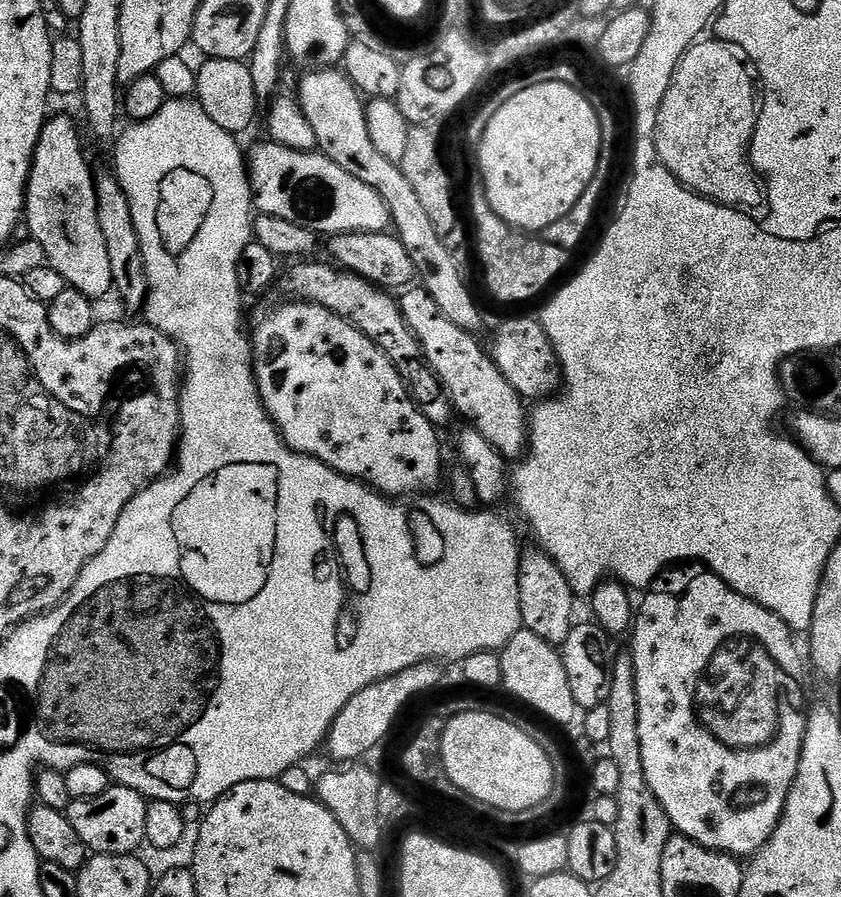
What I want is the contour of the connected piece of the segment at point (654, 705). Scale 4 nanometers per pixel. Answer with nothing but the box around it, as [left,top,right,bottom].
[630,562,808,858]

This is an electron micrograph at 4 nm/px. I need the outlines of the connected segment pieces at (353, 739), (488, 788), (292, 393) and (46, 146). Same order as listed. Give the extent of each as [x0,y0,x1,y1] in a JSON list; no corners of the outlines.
[[326,662,441,762],[440,712,555,812],[250,302,440,498],[24,116,113,302]]

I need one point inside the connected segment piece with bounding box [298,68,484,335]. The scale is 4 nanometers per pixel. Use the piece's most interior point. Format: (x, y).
(335, 109)

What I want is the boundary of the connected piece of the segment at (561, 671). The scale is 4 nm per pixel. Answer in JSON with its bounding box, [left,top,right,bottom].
[499,631,578,724]

